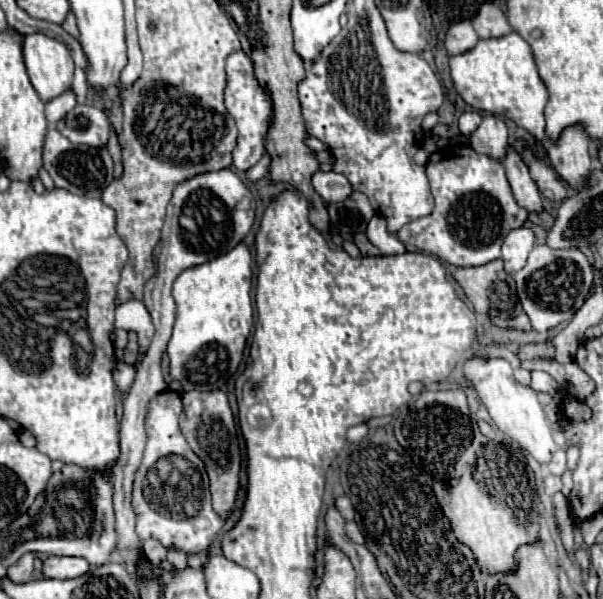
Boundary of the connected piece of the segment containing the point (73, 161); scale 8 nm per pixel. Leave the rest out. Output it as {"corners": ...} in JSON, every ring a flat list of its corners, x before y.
{"corners":[[50,127,50,131,46,133,44,169,50,173,50,177,54,179,54,185,60,189,66,189,80,197,96,197,98,199,108,185,108,171,106,171,108,163,110,163,110,167,114,167,114,161,104,145,102,147,74,145,66,137,62,137,54,127]]}

